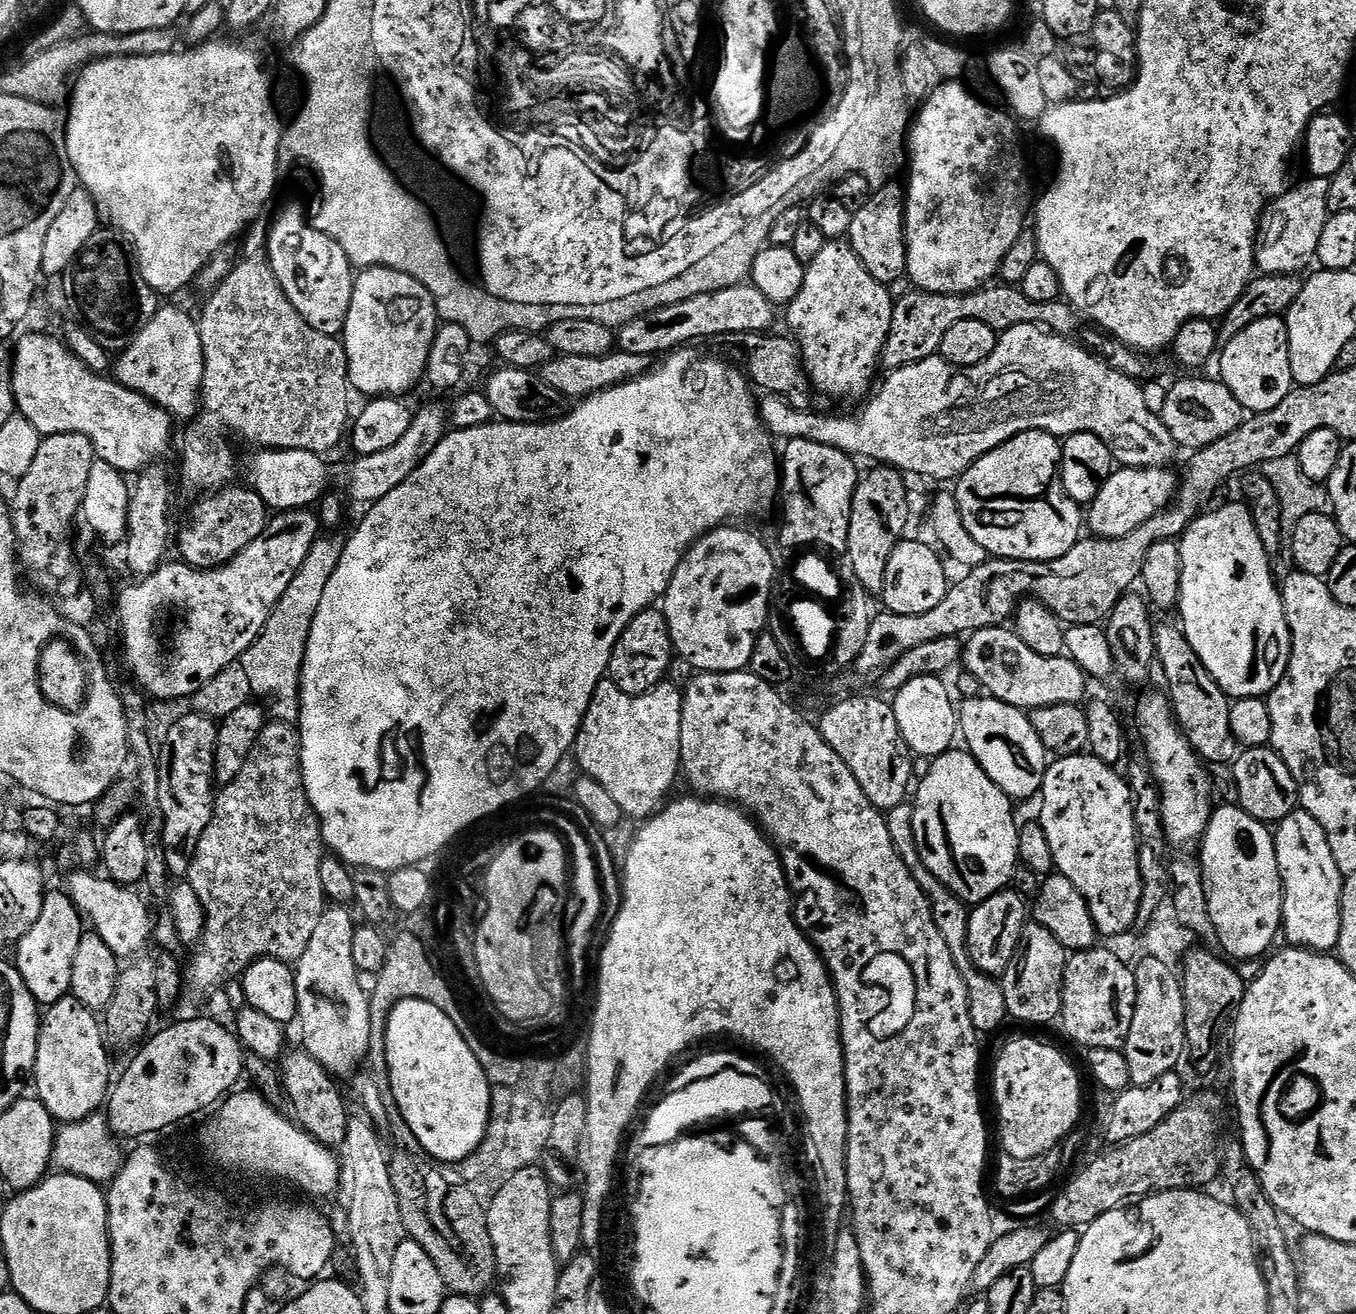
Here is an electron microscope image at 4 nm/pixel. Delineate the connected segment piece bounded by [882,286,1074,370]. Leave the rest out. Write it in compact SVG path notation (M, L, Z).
M985 286L966 294L936 294L911 290L897 299L893 306L893 322L890 324L889 336L885 340L882 364L885 369L895 370L922 362L926 358L937 355L940 351L940 340L957 322L986 322L998 334L1010 330L1014 326L1039 324L1057 336L1071 337L1072 316L1074 309L1067 302L1030 302L1026 294L1016 286Z

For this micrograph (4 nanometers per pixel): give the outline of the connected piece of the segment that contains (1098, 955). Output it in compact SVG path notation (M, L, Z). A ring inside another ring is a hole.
M1103 946L1088 948L1084 952L1074 952L1068 957L1068 965L1064 971L1064 997L1060 1020L1064 1024L1064 1032L1084 1050L1091 1048L1123 1049L1126 1038L1130 1034L1130 1022L1134 1022L1134 1002L1136 1001L1136 973L1128 968L1112 952Z

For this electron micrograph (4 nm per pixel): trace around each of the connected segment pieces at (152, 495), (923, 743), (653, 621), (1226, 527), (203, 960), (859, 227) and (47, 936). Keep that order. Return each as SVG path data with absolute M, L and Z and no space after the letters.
M152 464L143 469L138 476L140 481L131 489L126 547L128 568L136 578L150 575L165 563L164 551L168 548L168 539L174 536L174 528L172 532L172 524L168 521L168 511L172 508L172 488L168 485L165 470L160 466Z
M919 676L910 682L906 682L906 686L898 689L894 693L894 699L891 701L898 722L898 730L902 734L902 738L907 742L909 752L917 757L928 756L927 758L935 758L941 756L943 752L949 751L955 745L952 744L955 740L958 740L958 708L955 703L952 705L953 693L950 688L950 693L948 693L948 688L943 684L944 682L938 676Z
M651 607L642 614L638 614L622 630L614 650L610 654L607 675L613 684L616 684L626 694L640 696L649 692L661 683L668 675L668 667L672 665L674 649L668 624L664 620L663 611Z
M1237 502L1215 508L1197 516L1178 541L1182 558L1179 623L1184 637L1190 646L1194 646L1194 654L1198 654L1202 666L1210 670L1214 682L1218 682L1229 698L1264 698L1286 674L1292 653L1292 635L1286 622L1284 603L1278 580L1272 577L1273 561L1262 546L1262 538L1258 538L1258 530L1254 530L1254 518L1247 504Z
M279 722L265 723L262 734L258 734L258 742L254 750L246 758L242 766L242 774L234 778L232 784L225 784L219 789L216 797L216 806L212 810L212 817L198 842L198 850L194 854L192 864L188 868L186 880L192 884L194 891L201 899L201 904L205 910L204 934L199 940L198 947L195 949L196 957L192 960L192 965L186 968L186 984L196 992L212 992L223 989L228 980L236 977L243 977L246 971L255 960L265 960L274 958L285 962L296 962L303 951L306 950L313 937L314 930L317 929L318 920L326 907L326 897L322 890L322 873L318 866L324 861L326 849L323 840L320 839L320 821L316 819L314 810L308 801L308 795L302 782L300 773L300 734L291 724Z
M892 184L881 192L873 191L868 200L854 214L854 222L850 222L846 240L852 245L854 254L862 262L862 266L869 271L871 277L889 286L905 279L906 242L904 241L904 202L906 192L903 187Z
M49 891L44 897L42 914L38 914L38 922L21 938L15 949L14 963L22 974L30 994L37 1005L56 1004L72 990L72 971L74 970L74 954L78 951L78 942L86 931L82 913L73 904L67 891Z

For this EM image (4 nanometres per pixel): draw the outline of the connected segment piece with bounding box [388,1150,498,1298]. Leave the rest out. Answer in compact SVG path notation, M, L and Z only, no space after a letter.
M400 1150L388 1161L407 1239L418 1242L430 1254L430 1262L438 1266L438 1274L442 1274L449 1293L473 1298L491 1293L498 1273L485 1205L480 1205L471 1187L447 1184L438 1173L427 1172L412 1155L411 1151Z

